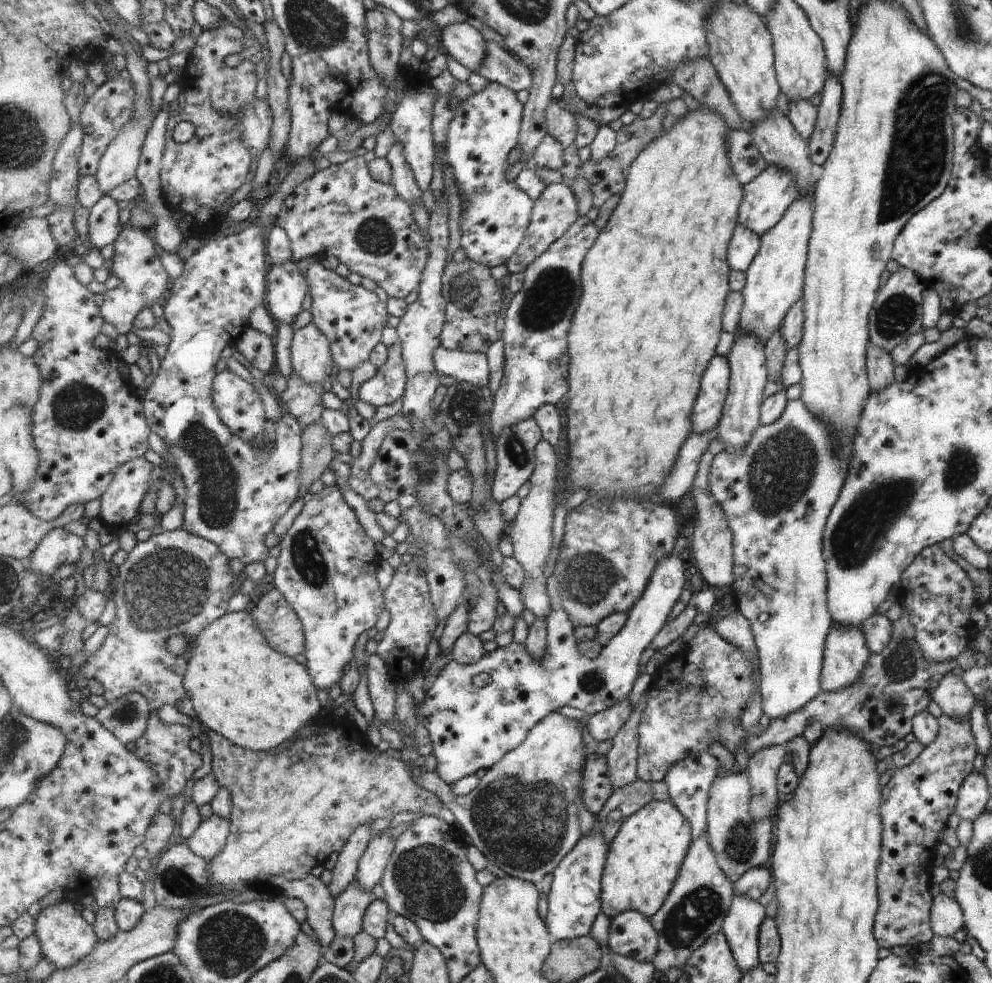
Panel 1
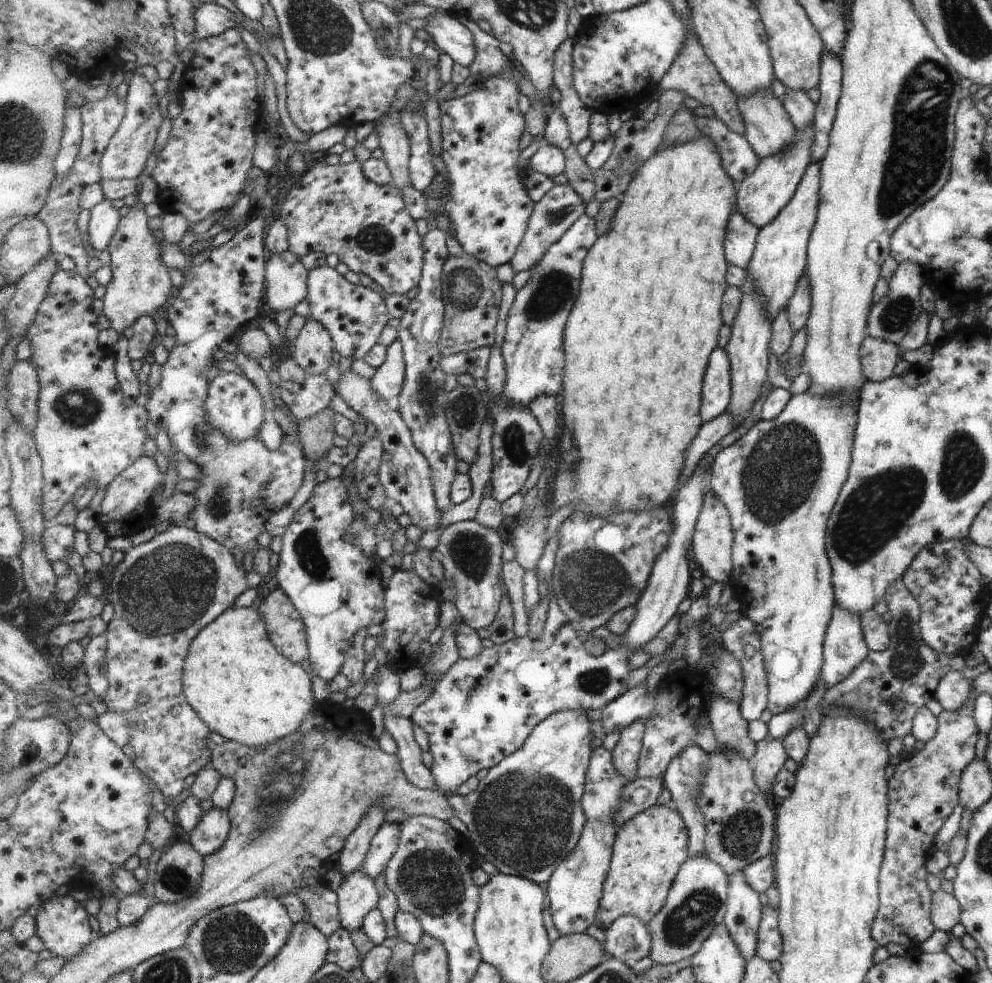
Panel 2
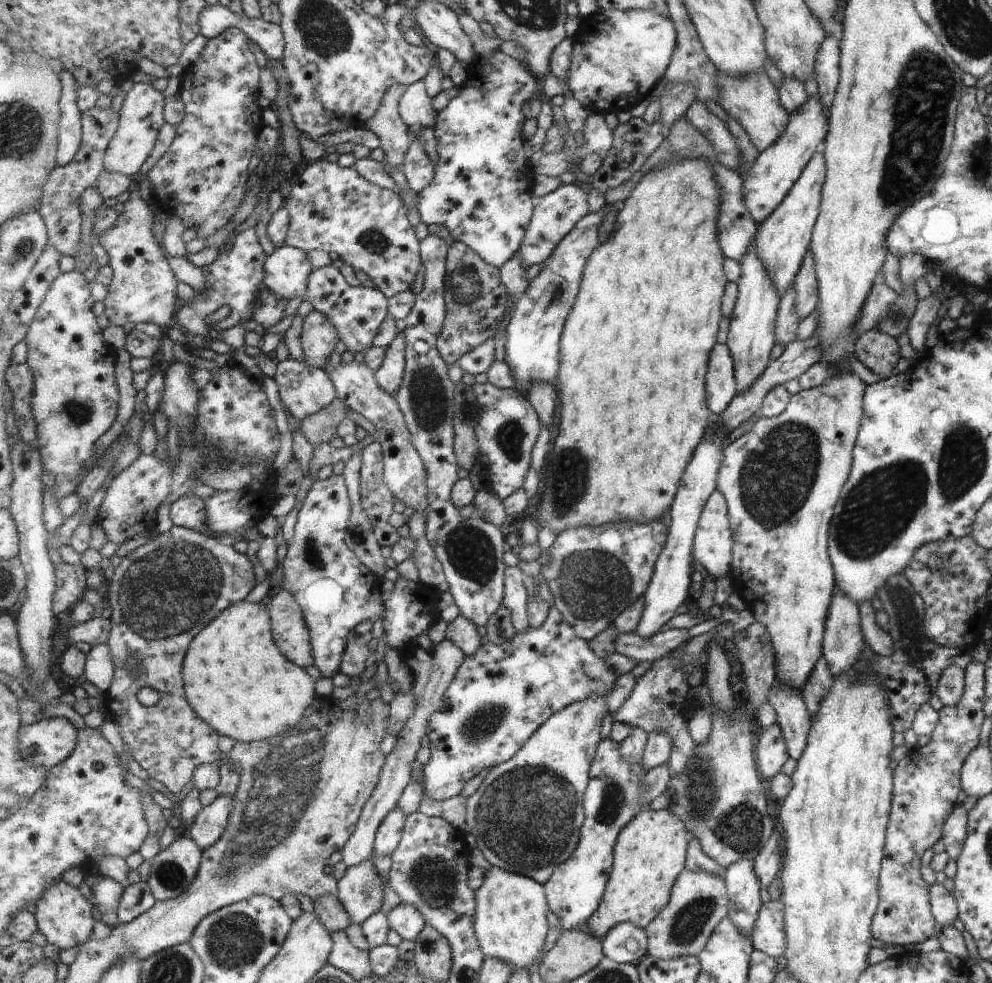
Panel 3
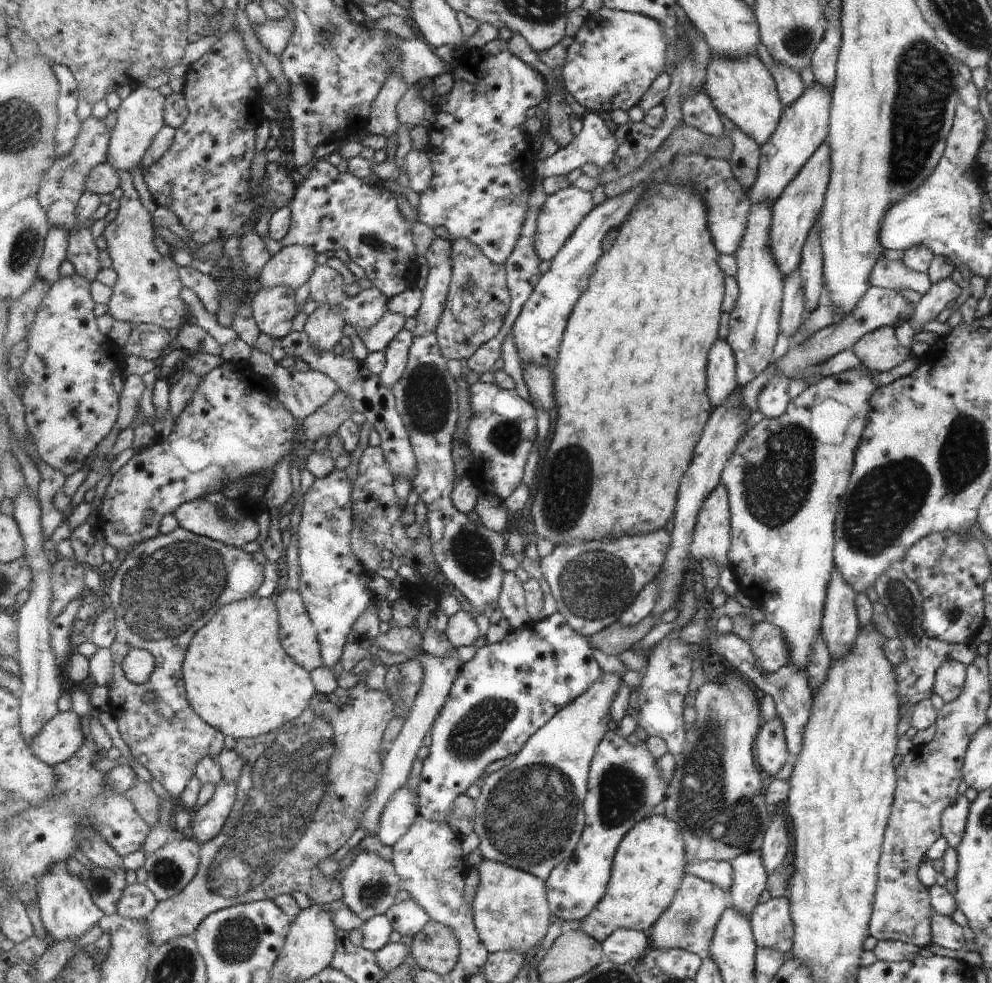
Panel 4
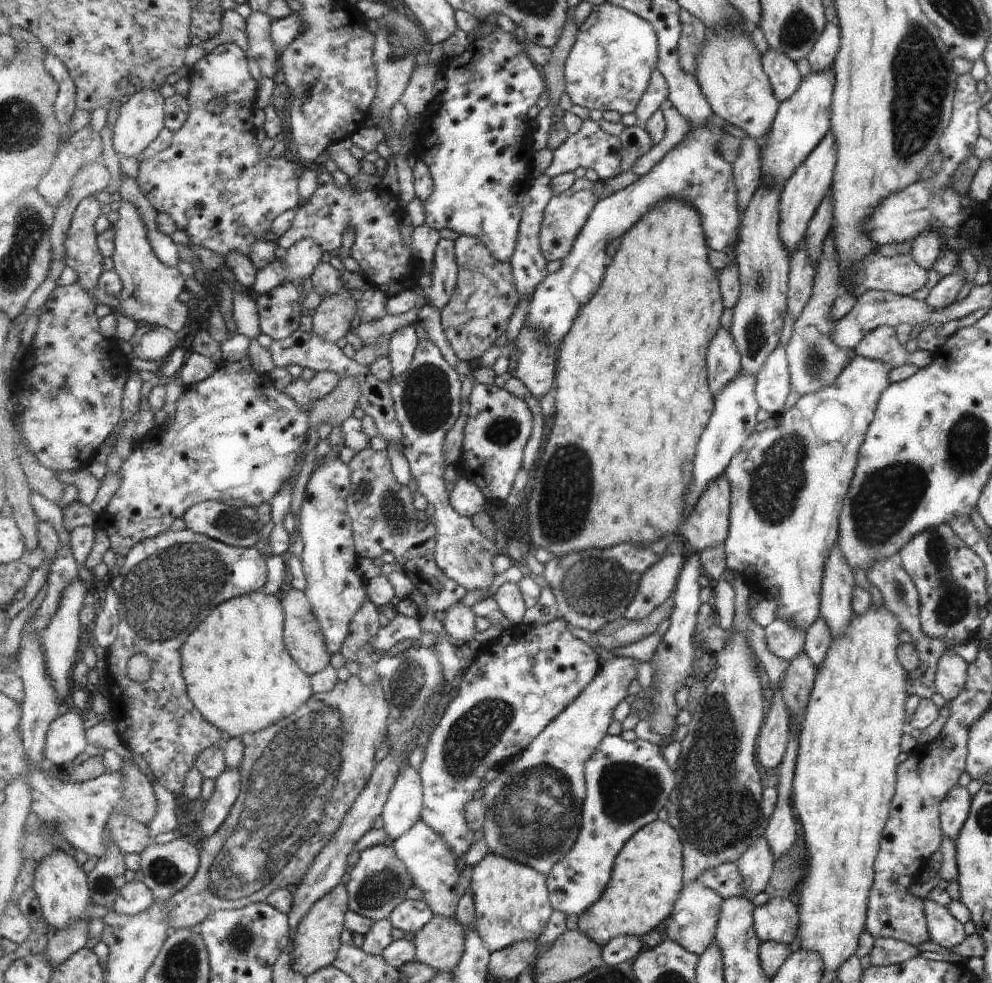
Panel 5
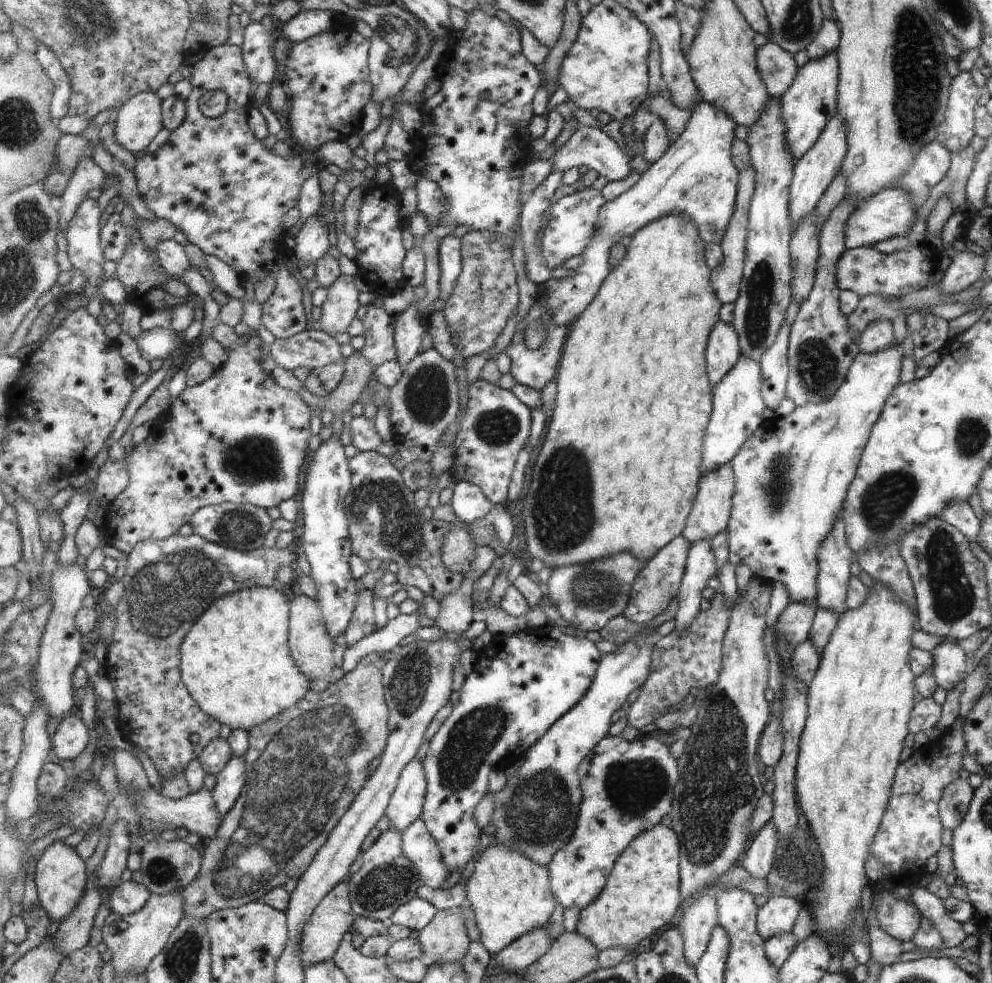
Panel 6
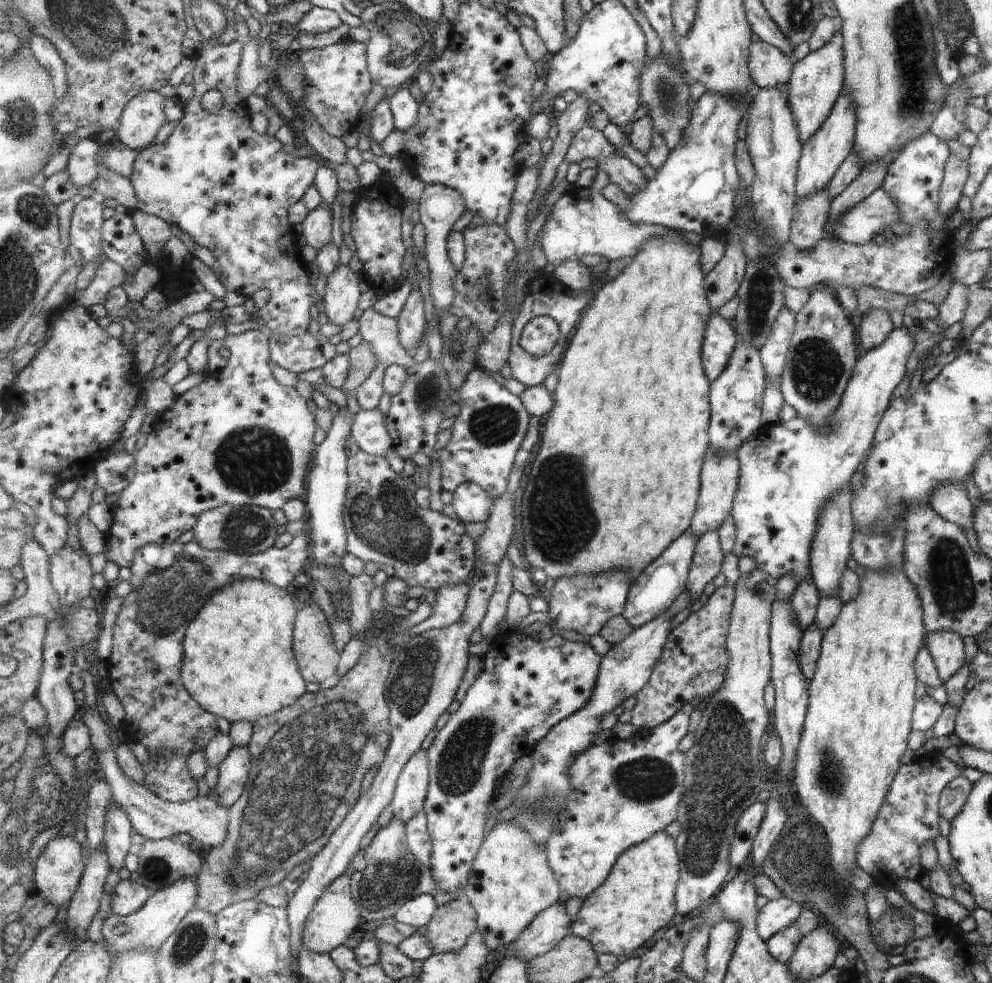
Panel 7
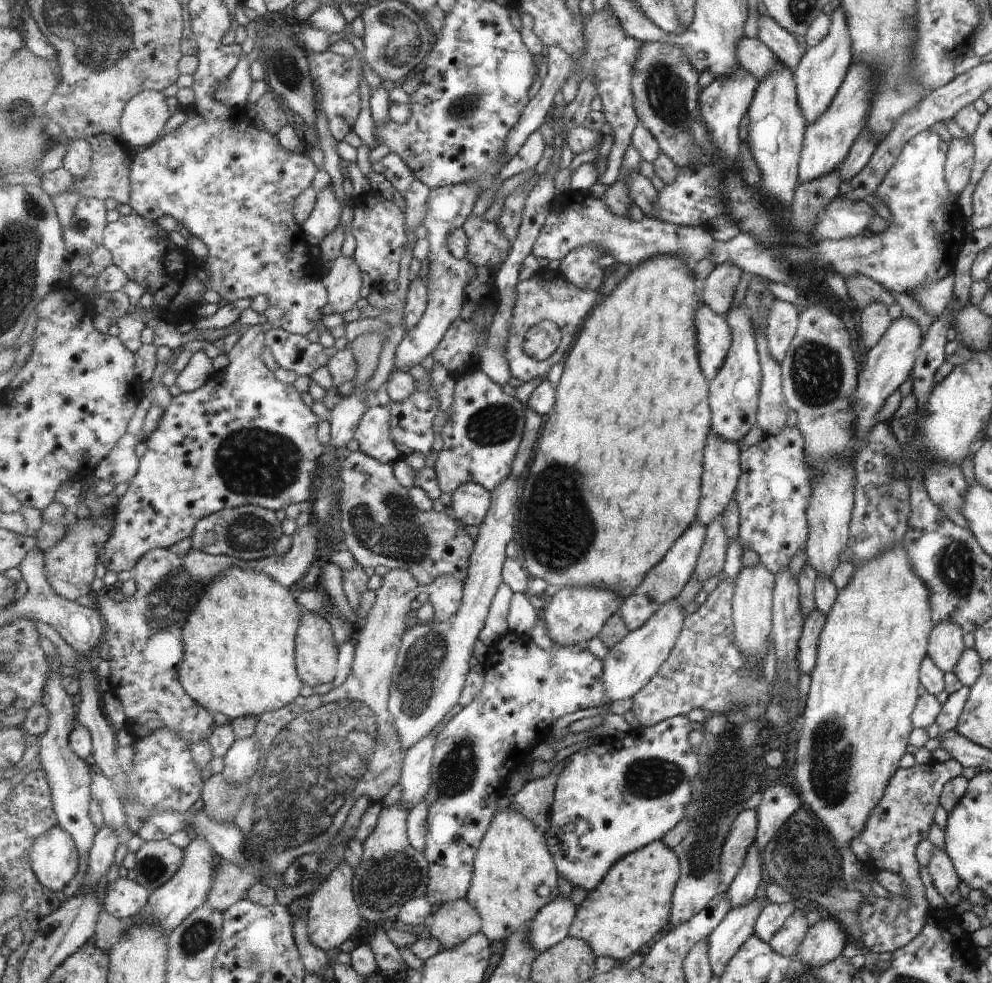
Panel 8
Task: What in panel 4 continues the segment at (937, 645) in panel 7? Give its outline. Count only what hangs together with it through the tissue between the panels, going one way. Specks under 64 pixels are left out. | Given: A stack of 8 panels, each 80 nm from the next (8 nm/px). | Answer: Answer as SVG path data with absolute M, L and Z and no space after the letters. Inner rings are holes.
M945 660L935 672L933 693L937 694L943 703L952 702L963 689L965 667L955 660Z

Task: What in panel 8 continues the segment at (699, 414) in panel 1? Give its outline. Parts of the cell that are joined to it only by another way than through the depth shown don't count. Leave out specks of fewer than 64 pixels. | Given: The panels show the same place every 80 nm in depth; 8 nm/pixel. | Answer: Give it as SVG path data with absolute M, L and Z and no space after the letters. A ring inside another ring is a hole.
M704 302L696 312L695 322L701 370L710 382L724 368L732 345L732 328L725 316L717 314Z

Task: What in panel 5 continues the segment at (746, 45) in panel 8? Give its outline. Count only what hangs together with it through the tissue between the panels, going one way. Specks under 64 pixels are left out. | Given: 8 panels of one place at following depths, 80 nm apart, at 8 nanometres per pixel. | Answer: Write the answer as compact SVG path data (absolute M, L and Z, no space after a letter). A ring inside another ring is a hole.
M771 48L762 55L762 63L769 80L772 82L777 102L780 103L789 98L801 80L795 63L785 53L777 52Z

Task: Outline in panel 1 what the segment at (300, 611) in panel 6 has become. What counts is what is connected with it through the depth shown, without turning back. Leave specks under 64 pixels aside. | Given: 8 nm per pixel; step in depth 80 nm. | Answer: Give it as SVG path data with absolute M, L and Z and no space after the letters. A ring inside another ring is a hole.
M279 589L265 593L251 613L273 648L293 658L304 654L306 636L303 623Z

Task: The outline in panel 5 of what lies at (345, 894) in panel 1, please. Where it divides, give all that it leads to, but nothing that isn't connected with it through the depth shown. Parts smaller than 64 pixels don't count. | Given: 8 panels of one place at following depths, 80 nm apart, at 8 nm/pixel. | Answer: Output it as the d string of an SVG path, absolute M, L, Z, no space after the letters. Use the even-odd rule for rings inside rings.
M387 839L389 843L381 843L359 852L360 858L356 865L349 868L345 880L350 896L350 910L374 921L389 919L393 910L409 898L407 890L414 887L414 878L397 854L394 840Z

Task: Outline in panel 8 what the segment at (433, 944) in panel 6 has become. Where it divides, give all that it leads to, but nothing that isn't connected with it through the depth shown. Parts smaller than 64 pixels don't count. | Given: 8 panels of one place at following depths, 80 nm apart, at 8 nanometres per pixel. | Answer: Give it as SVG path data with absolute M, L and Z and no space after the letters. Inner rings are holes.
M468 898L451 901L442 906L431 916L429 922L431 936L441 941L443 949L455 948L467 941L469 937L482 931L482 918L479 911Z

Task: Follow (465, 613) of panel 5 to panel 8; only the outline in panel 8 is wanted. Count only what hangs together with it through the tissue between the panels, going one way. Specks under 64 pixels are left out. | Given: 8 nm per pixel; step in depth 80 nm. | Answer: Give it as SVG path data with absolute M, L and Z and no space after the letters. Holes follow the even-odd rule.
M445 575L436 578L427 588L428 600L436 610L435 621L446 621L453 618L460 609L464 597L464 581L457 580L451 575Z

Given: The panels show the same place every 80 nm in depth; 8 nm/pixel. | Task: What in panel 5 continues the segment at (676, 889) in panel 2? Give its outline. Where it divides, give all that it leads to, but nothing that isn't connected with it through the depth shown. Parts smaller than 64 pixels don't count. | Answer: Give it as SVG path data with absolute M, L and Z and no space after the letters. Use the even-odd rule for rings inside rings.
M701 880L684 885L684 890L680 894L676 908L673 909L672 916L666 918L660 928L663 939L671 939L689 952L702 955L716 941L724 900L718 892L709 888Z

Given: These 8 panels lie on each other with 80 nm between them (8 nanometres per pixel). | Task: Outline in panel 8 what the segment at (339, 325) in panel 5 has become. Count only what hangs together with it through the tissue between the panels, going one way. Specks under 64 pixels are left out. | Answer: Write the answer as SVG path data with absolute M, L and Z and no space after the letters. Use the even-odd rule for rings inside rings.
M354 256L337 257L330 264L329 272L323 278L325 288L328 290L329 304L334 312L345 314L347 310L355 308L361 298L363 288L363 271Z

